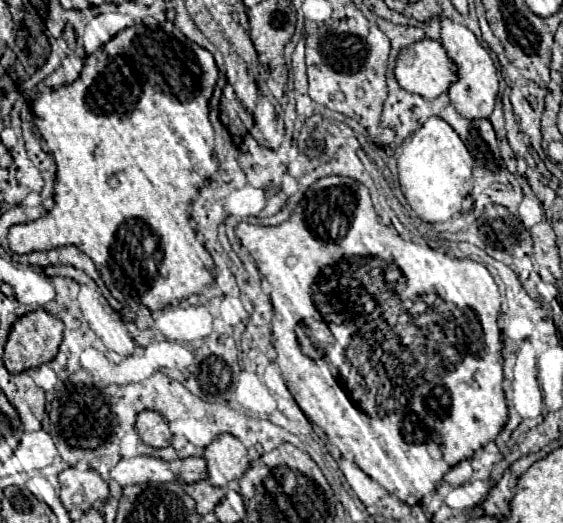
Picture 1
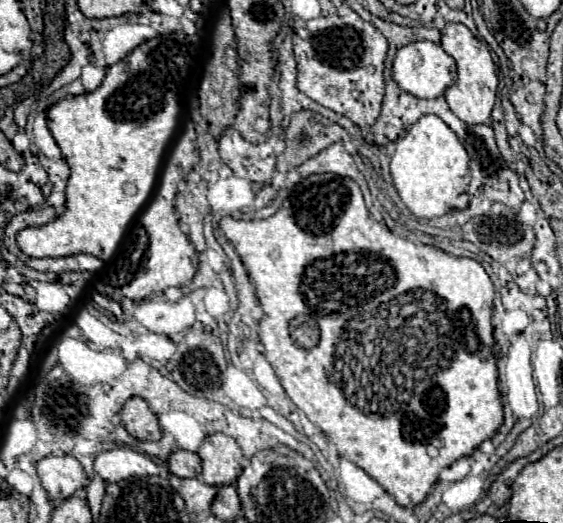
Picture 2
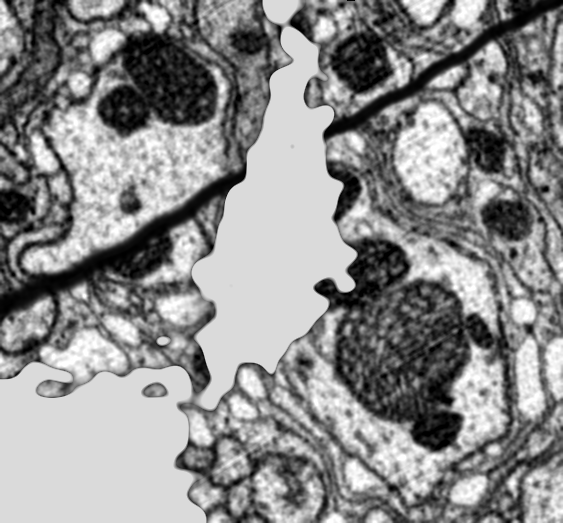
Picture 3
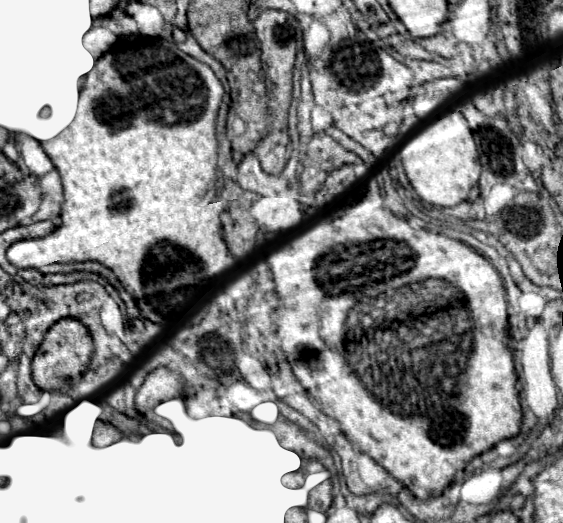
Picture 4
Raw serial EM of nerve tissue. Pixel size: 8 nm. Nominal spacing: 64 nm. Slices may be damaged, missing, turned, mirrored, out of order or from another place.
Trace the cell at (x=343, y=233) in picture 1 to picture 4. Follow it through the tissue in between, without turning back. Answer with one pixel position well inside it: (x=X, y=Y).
(x=400, y=333)

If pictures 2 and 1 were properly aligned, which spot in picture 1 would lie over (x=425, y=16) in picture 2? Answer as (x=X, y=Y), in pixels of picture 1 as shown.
(x=432, y=19)

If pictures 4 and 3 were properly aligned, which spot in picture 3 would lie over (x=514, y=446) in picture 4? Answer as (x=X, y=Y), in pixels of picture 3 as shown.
(x=504, y=448)

